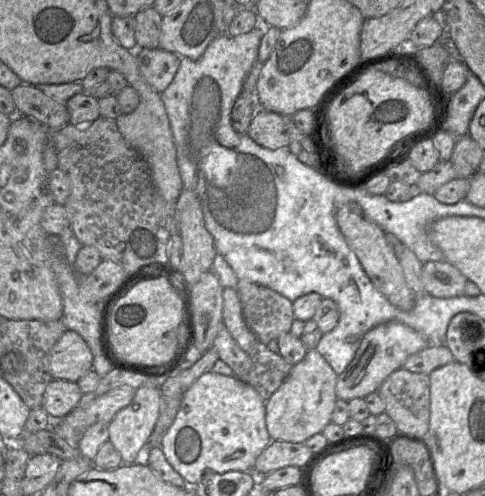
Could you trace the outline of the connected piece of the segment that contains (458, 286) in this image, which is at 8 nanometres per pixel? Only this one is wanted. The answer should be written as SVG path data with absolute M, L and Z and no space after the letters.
M430 261L423 264L422 283L424 293L438 298L464 295L468 279L455 266L443 261Z

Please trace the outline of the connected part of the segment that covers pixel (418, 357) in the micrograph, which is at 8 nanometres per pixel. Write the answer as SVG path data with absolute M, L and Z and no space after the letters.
M429 345L409 356L402 367L414 373L430 375L433 370L454 361L455 358L446 345Z

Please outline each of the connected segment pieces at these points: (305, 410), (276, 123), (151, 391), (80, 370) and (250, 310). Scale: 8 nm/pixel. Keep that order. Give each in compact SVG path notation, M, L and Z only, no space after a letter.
M315 348L308 350L265 404L266 427L271 439L304 443L313 435L321 433L331 423L337 400L337 379L338 375L326 359Z
M257 107L257 111L254 114L247 134L258 145L268 149L278 149L289 145L289 135L287 132L287 118L292 116L283 116L278 113L267 111L263 108Z
M141 386L135 390L132 402L122 408L109 422L109 441L122 457L124 464L143 459L150 446L150 436L160 414L161 392L159 386Z
M66 330L49 355L49 373L53 380L77 382L93 369L93 354L83 337Z
M238 280L236 289L244 319L259 342L267 345L290 332L295 318L288 298L249 280Z

